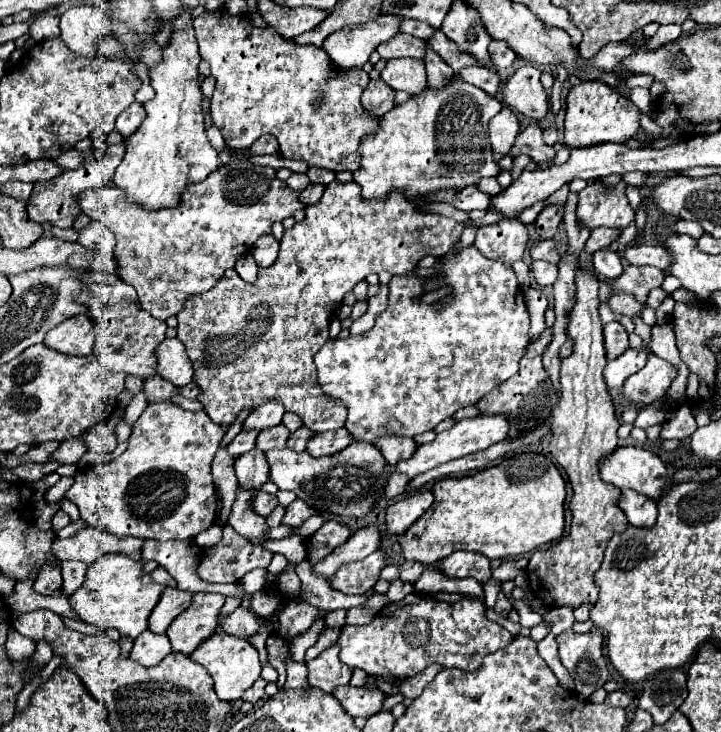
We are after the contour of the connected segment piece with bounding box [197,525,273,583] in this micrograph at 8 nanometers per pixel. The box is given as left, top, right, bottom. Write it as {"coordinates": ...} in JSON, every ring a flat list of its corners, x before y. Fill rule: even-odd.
{"coordinates":[[225,525,223,539,213,547,203,549,197,575,209,583,235,583,241,581,241,577,251,569,267,569,271,557,271,551,261,545,253,545,231,525]]}

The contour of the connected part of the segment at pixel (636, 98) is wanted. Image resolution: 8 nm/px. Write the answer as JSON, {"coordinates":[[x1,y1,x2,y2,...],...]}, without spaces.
{"coordinates":[[635,87,631,89,629,100,643,113,649,113,652,110,652,99,650,91,647,88]]}

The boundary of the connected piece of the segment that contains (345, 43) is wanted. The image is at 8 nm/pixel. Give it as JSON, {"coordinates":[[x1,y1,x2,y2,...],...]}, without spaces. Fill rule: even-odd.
{"coordinates":[[383,15,371,25,357,25,353,29,341,29,323,41,323,49,329,57,341,67,363,67,369,55,377,49,379,43,387,41,399,31,399,23,393,15]]}

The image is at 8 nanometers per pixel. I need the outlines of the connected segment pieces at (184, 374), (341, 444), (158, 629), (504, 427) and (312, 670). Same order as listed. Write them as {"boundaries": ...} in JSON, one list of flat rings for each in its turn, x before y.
{"boundaries":[[[165,339,155,353,157,371,165,381,171,381,175,387,185,387,193,381,193,365,179,339]],[[343,427,337,431,325,431,325,433,317,433,311,439,311,445,307,445,307,451,313,457,325,457,325,455,335,455,339,451,343,451,347,445,353,443,351,433]],[[167,587,159,599,159,605,155,605,149,617,149,629,153,633,165,633,171,621,191,605,191,599,193,599,193,593]],[[491,415,491,417,473,417,473,419,463,419,463,421,457,421,451,429,439,433,435,437,435,441,431,443,425,443,425,445,419,445,415,449,415,453,409,457,409,459,403,459,395,465,395,471,401,473,401,475,407,475,409,479,433,469,433,467,439,467,447,461,453,461,453,459,459,459,459,457,465,457,469,453,477,453,477,451,483,451,487,447,491,447,493,443,499,443,507,437,507,431,509,431,509,425,507,425,507,419,503,419,503,415]],[[329,647,319,653,313,661,307,663,309,687,323,689,325,693,333,693,335,687,347,685,351,679,351,669,339,661,339,647]]]}

